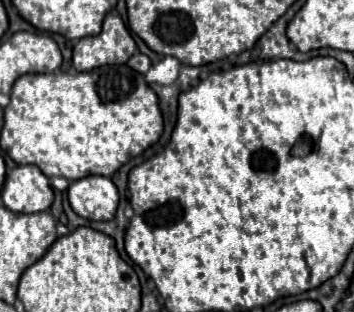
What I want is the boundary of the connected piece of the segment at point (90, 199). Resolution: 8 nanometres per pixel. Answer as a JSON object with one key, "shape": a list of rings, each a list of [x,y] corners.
{"shape":[[[89,175],[79,181],[73,181],[67,189],[71,209],[89,221],[109,221],[113,219],[119,193],[109,177]]]}

